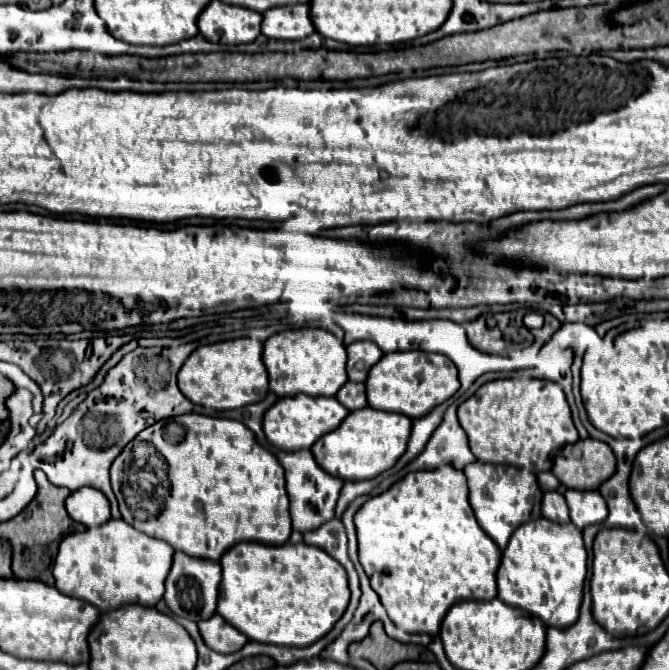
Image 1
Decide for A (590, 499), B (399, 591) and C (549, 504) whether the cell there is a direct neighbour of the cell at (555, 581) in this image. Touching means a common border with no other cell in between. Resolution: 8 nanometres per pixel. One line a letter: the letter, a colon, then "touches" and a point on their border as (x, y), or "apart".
A: touches (574, 525)
B: touches (495, 574)
C: touches (555, 521)

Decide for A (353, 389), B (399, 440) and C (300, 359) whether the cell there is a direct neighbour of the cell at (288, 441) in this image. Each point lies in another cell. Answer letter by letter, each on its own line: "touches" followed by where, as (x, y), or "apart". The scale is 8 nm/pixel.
A: touches (341, 404)
B: touches (329, 432)
C: touches (308, 395)

